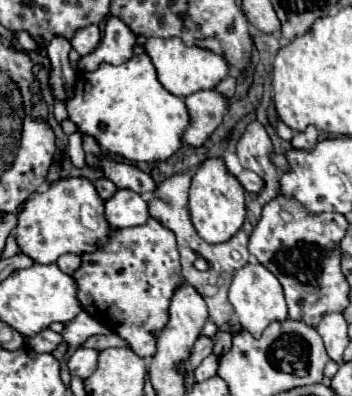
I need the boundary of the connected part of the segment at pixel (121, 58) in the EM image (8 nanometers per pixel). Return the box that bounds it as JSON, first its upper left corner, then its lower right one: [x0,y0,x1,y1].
[78,16,136,72]

